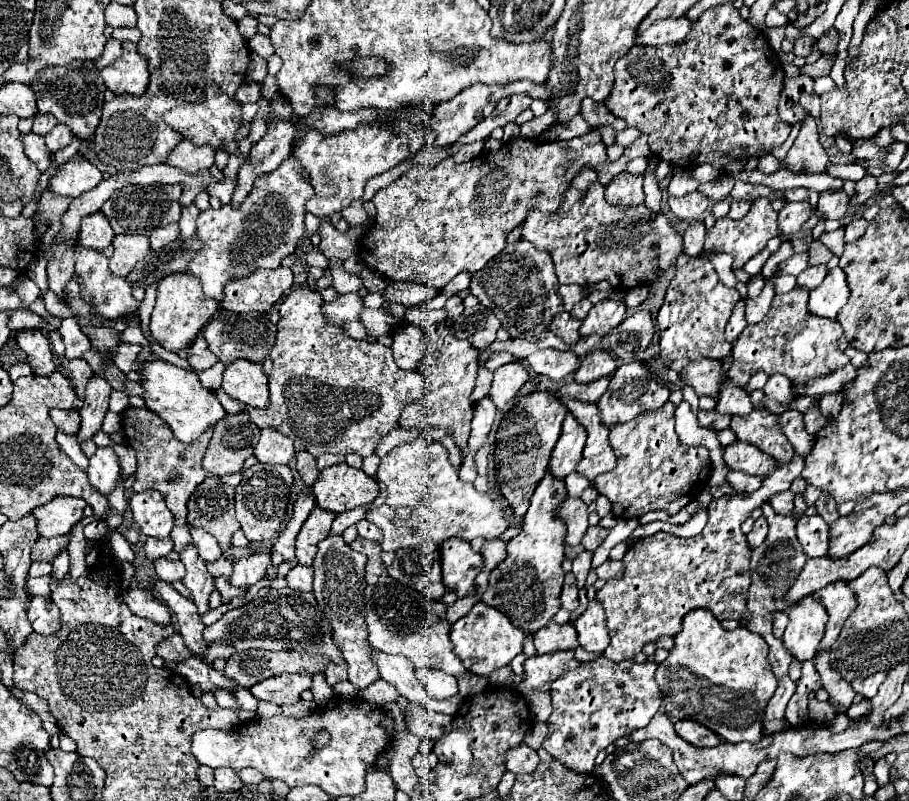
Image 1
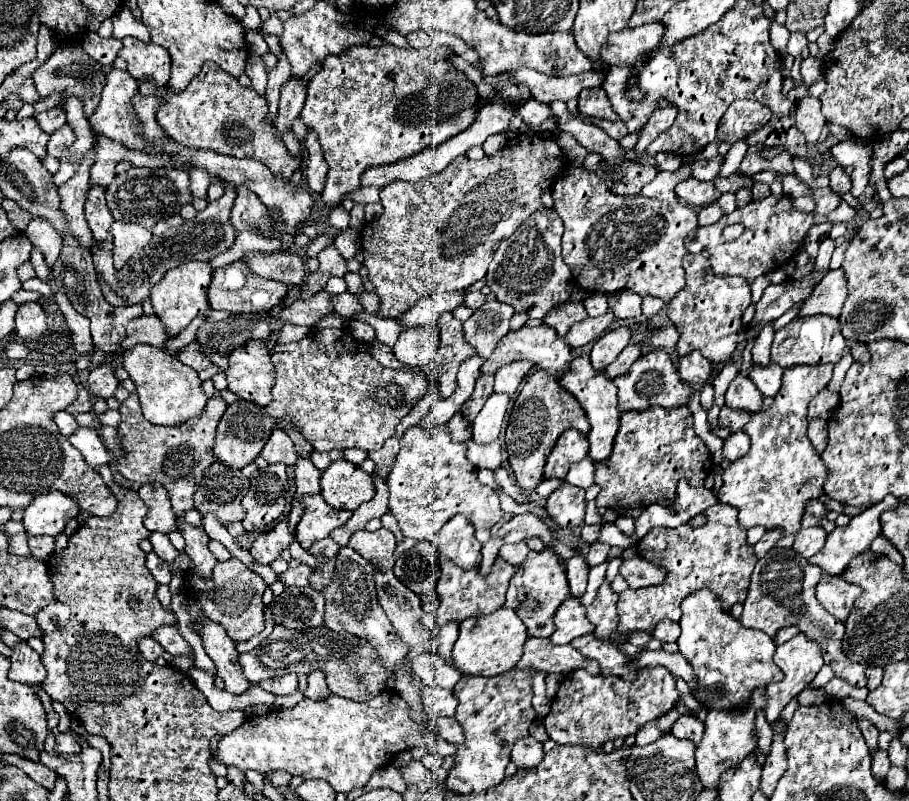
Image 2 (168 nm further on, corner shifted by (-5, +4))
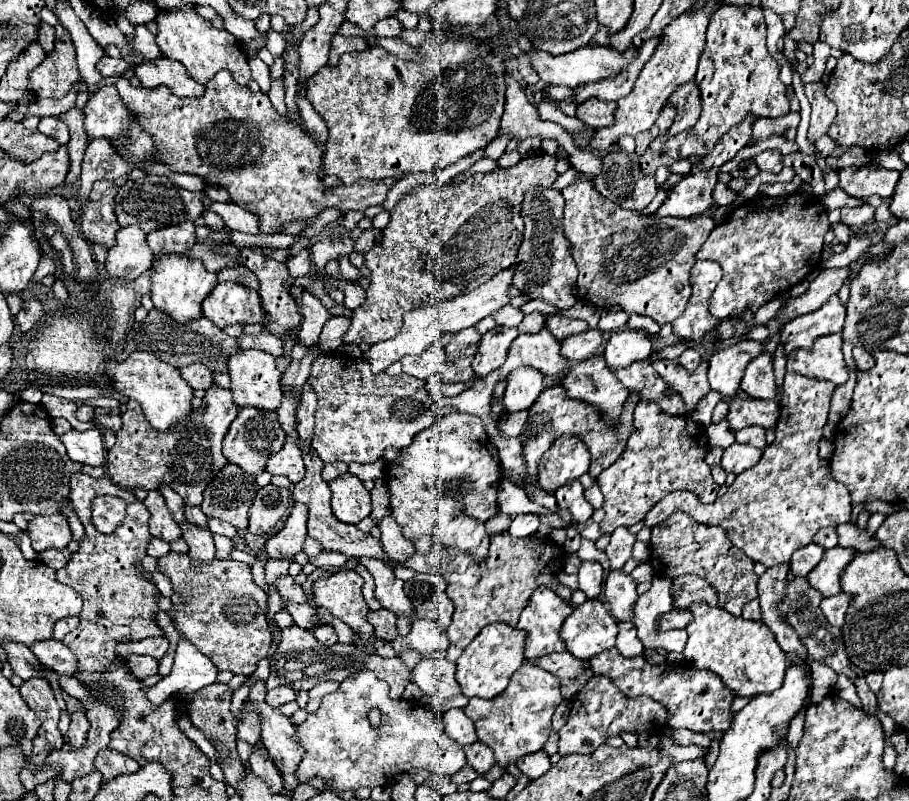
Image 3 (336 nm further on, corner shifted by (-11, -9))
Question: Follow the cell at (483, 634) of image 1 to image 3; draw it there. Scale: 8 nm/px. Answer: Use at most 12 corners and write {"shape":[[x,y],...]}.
{"shape":[[492,623],[462,651],[456,681],[500,695],[524,663],[520,629]]}

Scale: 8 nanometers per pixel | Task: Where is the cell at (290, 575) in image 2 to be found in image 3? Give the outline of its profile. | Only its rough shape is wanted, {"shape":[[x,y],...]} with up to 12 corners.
{"shape":[[290,575],[274,585],[284,603],[306,603],[302,587]]}

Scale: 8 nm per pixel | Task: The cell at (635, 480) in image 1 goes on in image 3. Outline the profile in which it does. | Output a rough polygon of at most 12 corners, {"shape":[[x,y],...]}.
{"shape":[[640,401],[624,453],[596,479],[600,531],[642,521],[676,489],[720,487],[708,437]]}

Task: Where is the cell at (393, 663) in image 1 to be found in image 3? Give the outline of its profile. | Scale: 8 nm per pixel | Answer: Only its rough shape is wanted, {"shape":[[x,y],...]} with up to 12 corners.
{"shape":[[462,709],[444,713],[446,733],[460,745],[476,743],[472,721]]}

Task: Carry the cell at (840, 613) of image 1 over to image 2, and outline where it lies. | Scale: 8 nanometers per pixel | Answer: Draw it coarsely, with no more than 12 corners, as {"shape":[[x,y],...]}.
{"shape":[[824,574],[816,586],[820,604],[840,622],[862,588]]}

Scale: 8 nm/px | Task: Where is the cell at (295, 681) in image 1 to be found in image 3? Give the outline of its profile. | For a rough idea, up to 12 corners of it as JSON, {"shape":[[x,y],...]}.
{"shape":[[274,687],[266,695],[268,705],[280,705],[296,699],[290,687]]}

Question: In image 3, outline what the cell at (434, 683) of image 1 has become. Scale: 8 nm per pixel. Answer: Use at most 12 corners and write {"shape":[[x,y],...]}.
{"shape":[[424,657],[412,681],[424,691],[450,699],[460,693],[456,663]]}

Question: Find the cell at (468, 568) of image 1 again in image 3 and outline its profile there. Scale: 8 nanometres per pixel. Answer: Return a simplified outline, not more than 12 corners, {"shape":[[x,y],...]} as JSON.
{"shape":[[454,517],[438,541],[486,557],[488,533],[474,517]]}

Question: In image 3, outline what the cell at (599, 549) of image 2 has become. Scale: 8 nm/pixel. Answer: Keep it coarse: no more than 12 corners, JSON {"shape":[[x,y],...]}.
{"shape":[[626,527],[612,533],[606,555],[612,569],[622,569],[632,557],[636,535]]}

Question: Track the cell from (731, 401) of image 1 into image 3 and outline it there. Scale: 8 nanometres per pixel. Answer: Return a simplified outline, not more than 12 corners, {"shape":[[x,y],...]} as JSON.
{"shape":[[730,401],[728,427],[772,429],[780,417],[776,401]]}

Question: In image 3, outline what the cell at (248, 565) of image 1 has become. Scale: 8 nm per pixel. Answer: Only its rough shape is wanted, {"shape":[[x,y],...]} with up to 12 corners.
{"shape":[[294,503],[284,527],[268,539],[272,559],[294,557],[306,539],[308,507]]}

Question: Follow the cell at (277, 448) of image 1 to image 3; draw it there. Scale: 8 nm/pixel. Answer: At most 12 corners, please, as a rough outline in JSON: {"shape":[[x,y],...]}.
{"shape":[[296,443],[268,459],[266,471],[292,483],[304,477],[302,451]]}

